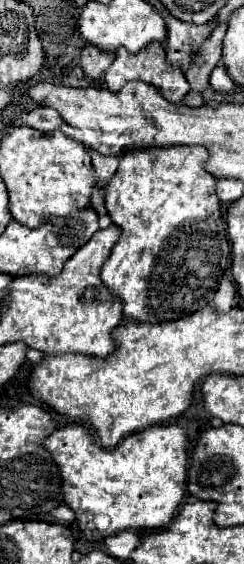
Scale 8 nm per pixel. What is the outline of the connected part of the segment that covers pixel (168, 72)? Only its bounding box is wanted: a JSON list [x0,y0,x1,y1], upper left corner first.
[105,41,189,103]

